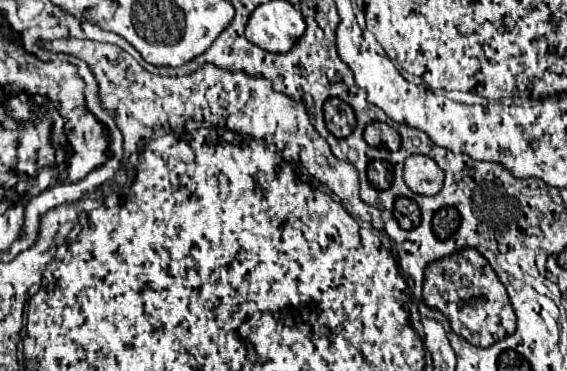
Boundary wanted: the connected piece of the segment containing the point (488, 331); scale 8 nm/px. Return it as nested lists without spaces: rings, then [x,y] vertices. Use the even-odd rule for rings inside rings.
[[[460,249],[426,265],[422,297],[428,307],[434,307],[448,317],[456,335],[476,347],[490,347],[516,331],[516,315],[508,293],[490,263],[476,249]]]

